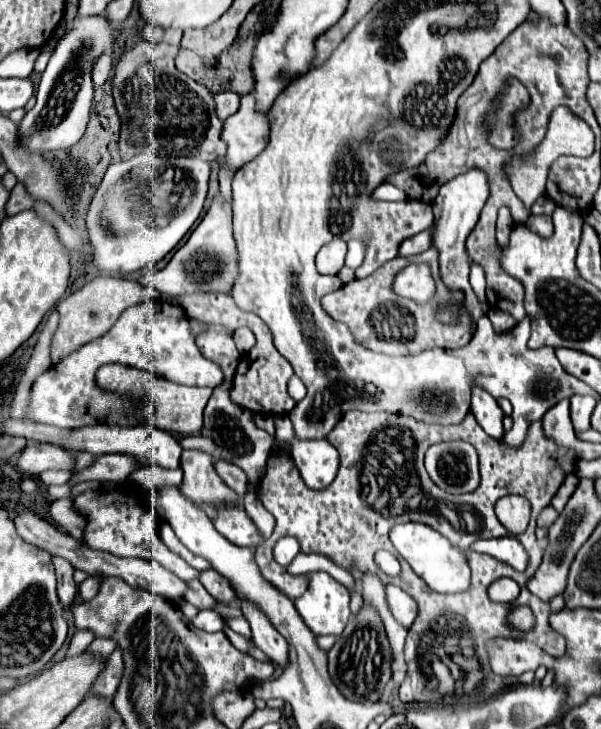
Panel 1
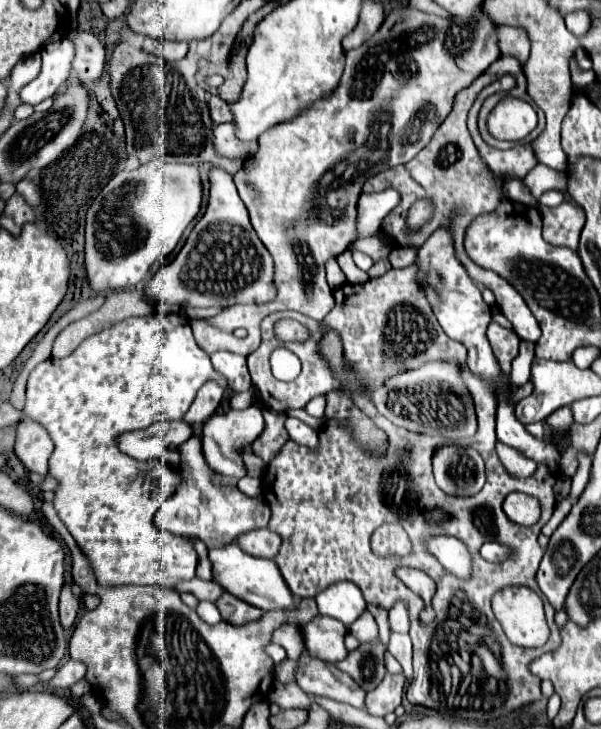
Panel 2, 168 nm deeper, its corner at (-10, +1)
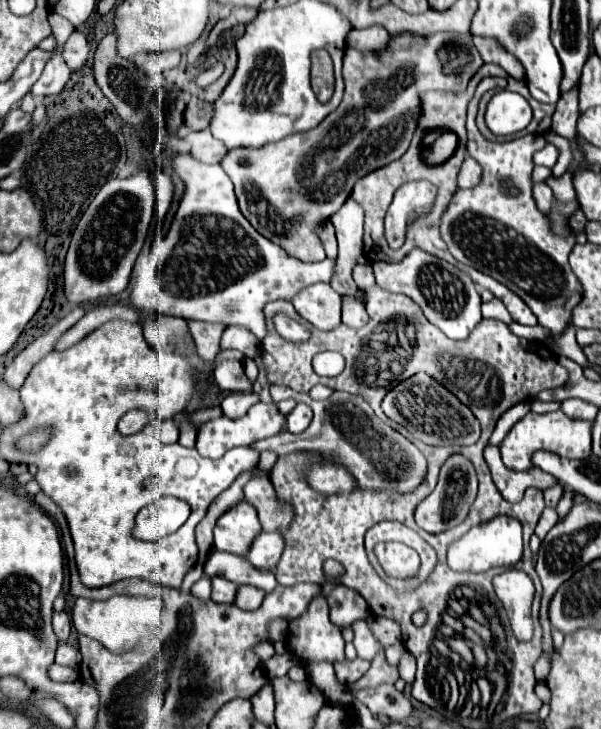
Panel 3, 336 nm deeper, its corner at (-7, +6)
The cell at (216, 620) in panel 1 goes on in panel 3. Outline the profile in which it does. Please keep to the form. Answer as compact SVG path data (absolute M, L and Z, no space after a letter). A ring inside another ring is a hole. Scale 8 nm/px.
M202 576L202 578L192 586L192 594L198 596L198 598L202 598L202 600L210 600L210 590L212 590L212 586L210 586L210 576Z

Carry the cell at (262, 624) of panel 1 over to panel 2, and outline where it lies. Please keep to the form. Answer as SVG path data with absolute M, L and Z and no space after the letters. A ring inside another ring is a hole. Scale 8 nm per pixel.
M303 651L301 657L297 659L295 681L309 695L329 697L359 709L365 707L363 689L347 673L339 671L335 665L327 661L311 657L307 651Z

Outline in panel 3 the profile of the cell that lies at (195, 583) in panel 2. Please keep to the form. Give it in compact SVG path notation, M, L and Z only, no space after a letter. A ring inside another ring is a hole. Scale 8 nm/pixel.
M212 578L212 600L220 604L234 604L238 586L224 578Z

